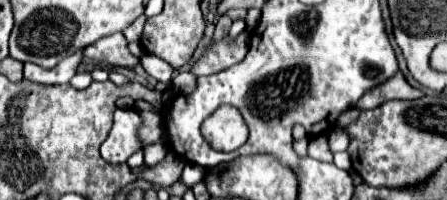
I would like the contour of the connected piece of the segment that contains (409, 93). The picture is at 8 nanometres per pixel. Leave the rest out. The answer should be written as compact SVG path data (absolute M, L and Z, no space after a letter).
M397 73L397 77L391 77L389 81L385 81L385 85L365 93L365 97L361 97L361 101L357 103L357 109L375 109L375 107L379 107L387 101L393 101L393 99L413 101L419 97L423 97L423 91L411 87L409 81L405 79L405 75Z

